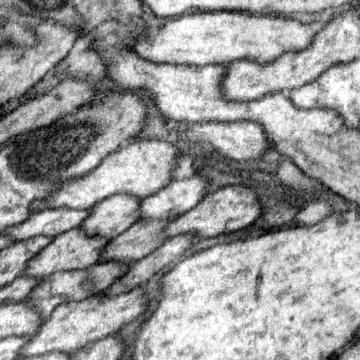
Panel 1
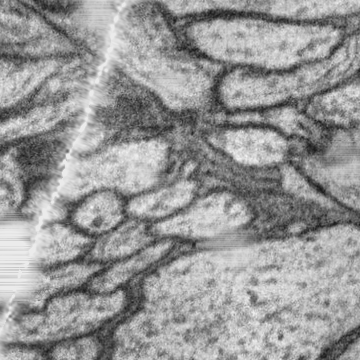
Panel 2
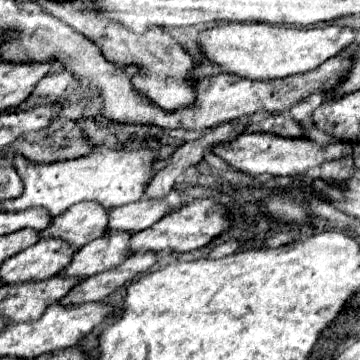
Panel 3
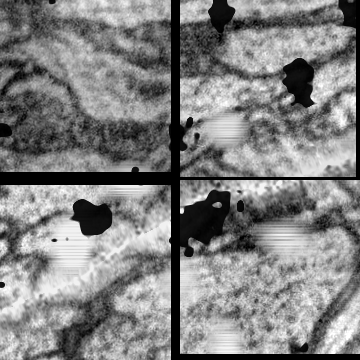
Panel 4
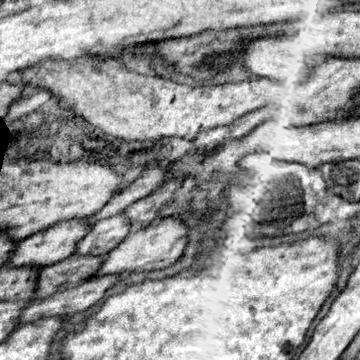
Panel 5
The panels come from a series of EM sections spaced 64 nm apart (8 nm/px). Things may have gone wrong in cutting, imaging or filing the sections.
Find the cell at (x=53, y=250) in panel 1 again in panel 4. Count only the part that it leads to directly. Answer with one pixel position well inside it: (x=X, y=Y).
(x=10, y=278)

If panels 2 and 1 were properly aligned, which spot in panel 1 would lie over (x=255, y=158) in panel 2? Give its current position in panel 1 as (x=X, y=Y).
(x=248, y=155)

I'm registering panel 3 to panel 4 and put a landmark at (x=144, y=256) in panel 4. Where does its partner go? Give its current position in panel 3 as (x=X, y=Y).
(x=147, y=258)

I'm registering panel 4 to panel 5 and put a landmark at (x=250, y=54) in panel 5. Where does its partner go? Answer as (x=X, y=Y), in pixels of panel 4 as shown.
(x=240, y=46)

